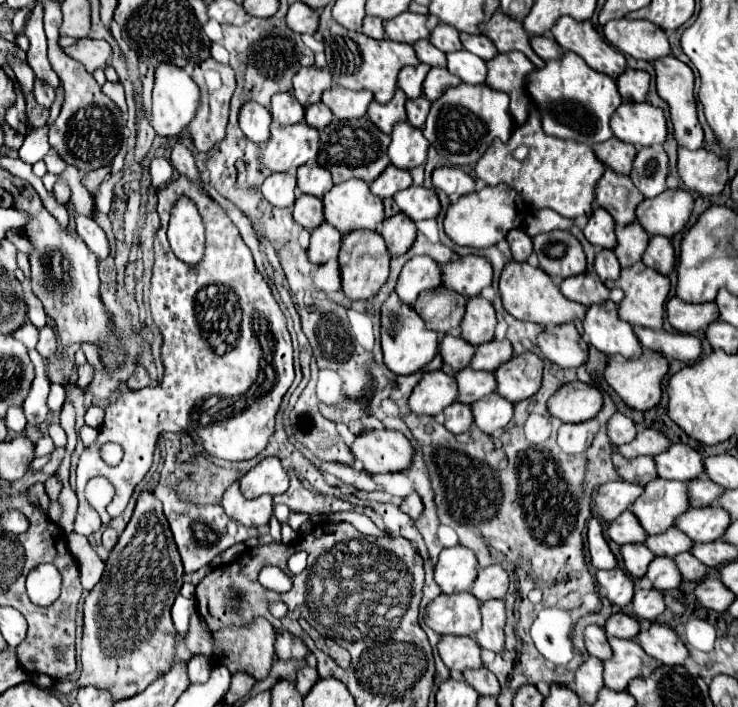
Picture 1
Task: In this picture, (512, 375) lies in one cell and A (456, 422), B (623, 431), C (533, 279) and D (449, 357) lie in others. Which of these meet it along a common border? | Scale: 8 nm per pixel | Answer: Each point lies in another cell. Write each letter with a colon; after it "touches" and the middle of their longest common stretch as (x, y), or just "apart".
A: apart
B: apart
C: apart
D: apart

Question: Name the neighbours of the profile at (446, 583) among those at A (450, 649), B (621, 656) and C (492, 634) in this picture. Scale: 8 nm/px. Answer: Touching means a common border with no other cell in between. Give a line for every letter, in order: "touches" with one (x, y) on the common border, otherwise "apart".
A: apart
B: apart
C: apart

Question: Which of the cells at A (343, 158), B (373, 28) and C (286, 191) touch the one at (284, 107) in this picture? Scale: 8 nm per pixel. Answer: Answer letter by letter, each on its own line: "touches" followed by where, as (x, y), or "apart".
A: apart
B: apart
C: apart

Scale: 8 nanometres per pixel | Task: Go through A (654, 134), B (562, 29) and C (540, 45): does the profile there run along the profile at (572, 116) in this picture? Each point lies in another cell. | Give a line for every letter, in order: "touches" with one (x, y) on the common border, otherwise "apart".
A: touches (611, 117)
B: touches (589, 65)
C: touches (555, 59)

